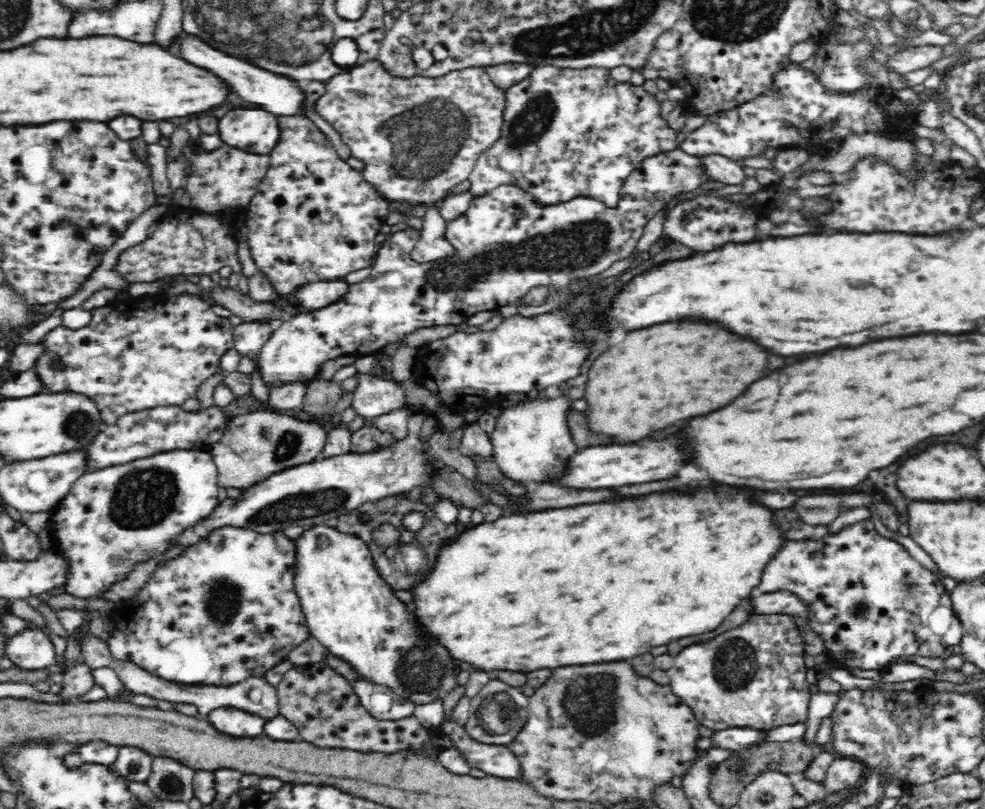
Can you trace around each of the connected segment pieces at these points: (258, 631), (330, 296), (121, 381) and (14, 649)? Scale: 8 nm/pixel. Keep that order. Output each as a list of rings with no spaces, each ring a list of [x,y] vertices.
[[[220,525],[213,528],[204,540],[198,541],[198,544],[194,544],[194,546],[187,547],[176,559],[158,565],[150,579],[138,590],[137,596],[128,601],[124,606],[126,624],[122,626],[122,630],[118,630],[118,626],[116,626],[114,628],[116,634],[112,634],[112,638],[108,640],[110,654],[114,658],[134,663],[150,675],[183,685],[228,686],[250,677],[263,678],[270,668],[274,668],[276,664],[286,660],[289,652],[310,635],[301,601],[296,589],[294,589],[297,567],[297,540],[288,538],[280,529],[274,532],[261,533],[248,527],[238,527],[238,525]]]
[[[338,279],[304,284],[294,289],[294,295],[299,300],[299,305],[315,311],[338,302],[348,291],[349,284],[346,280]]]
[[[180,293],[172,295],[170,298],[162,296],[143,297],[140,299],[128,299],[127,301],[109,303],[100,308],[94,308],[89,311],[91,314],[90,323],[87,326],[82,326],[78,330],[72,330],[68,326],[61,324],[56,326],[54,330],[50,330],[39,345],[43,348],[41,353],[34,361],[34,372],[41,382],[41,390],[44,392],[72,392],[74,395],[83,395],[89,398],[95,404],[95,408],[99,412],[99,418],[106,425],[114,424],[118,419],[128,413],[145,411],[149,408],[165,407],[165,406],[181,406],[188,398],[196,398],[198,388],[206,378],[212,376],[216,371],[222,371],[220,367],[220,359],[224,353],[234,347],[234,324],[229,318],[223,318],[214,311],[212,306],[206,303],[203,299],[190,293]]]
[[[36,626],[26,627],[9,636],[5,640],[3,654],[14,665],[30,671],[48,669],[59,657],[50,635]]]

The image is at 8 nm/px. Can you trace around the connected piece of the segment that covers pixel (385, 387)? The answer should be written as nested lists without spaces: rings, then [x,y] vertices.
[[[357,372],[358,384],[352,394],[351,407],[357,415],[370,418],[406,405],[399,379],[386,380],[380,373]]]

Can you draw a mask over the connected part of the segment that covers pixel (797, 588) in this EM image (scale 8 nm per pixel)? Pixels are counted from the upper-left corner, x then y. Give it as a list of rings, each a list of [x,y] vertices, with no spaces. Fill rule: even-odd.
[[[860,520],[854,524],[844,526],[840,532],[836,534],[826,533],[826,536],[818,538],[818,540],[811,540],[811,538],[804,538],[804,540],[789,540],[785,548],[771,560],[762,576],[761,583],[756,588],[756,593],[771,593],[776,591],[788,591],[794,596],[798,597],[798,601],[808,607],[807,626],[811,628],[818,635],[818,638],[823,642],[824,652],[828,658],[831,658],[838,665],[848,667],[858,667],[864,670],[879,670],[885,671],[892,664],[902,662],[904,660],[911,660],[912,656],[923,656],[930,658],[938,658],[946,652],[949,646],[958,645],[962,638],[964,627],[953,610],[951,604],[951,597],[949,591],[944,588],[943,578],[938,576],[934,570],[924,568],[920,562],[917,562],[910,556],[910,552],[898,542],[892,540],[888,536],[878,534],[878,530],[874,527],[871,520]],[[860,606],[867,606],[868,613],[860,617],[856,610]]]

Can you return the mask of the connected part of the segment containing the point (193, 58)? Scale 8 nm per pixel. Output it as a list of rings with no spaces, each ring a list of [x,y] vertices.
[[[178,34],[178,36],[174,36],[174,40],[170,42],[170,48],[176,48],[184,60],[190,60],[192,64],[198,64],[198,66],[202,66],[202,68],[210,68],[212,72],[218,72],[218,76],[222,76],[222,78],[230,80],[230,84],[234,84],[234,90],[236,90],[244,100],[254,102],[254,104],[260,104],[260,108],[264,108],[264,110],[268,110],[268,112],[274,112],[275,115],[304,113],[306,99],[304,99],[304,95],[302,95],[300,83],[296,81],[292,81],[287,77],[282,78],[282,76],[276,76],[276,74],[272,74],[272,72],[266,72],[266,70],[262,70],[262,68],[258,68],[258,66],[248,64],[246,60],[228,56],[226,52],[212,48],[210,44],[206,44],[204,40],[200,40],[200,38],[194,36],[194,34]]]

